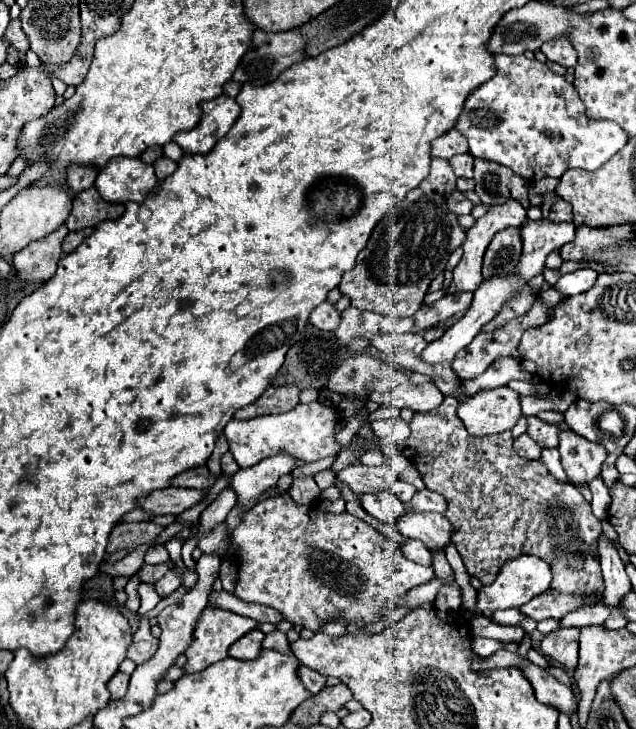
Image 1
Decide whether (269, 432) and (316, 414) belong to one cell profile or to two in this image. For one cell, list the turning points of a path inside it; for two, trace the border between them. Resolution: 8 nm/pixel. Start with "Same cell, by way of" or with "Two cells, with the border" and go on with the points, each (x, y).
Same cell, by way of (295, 433)

